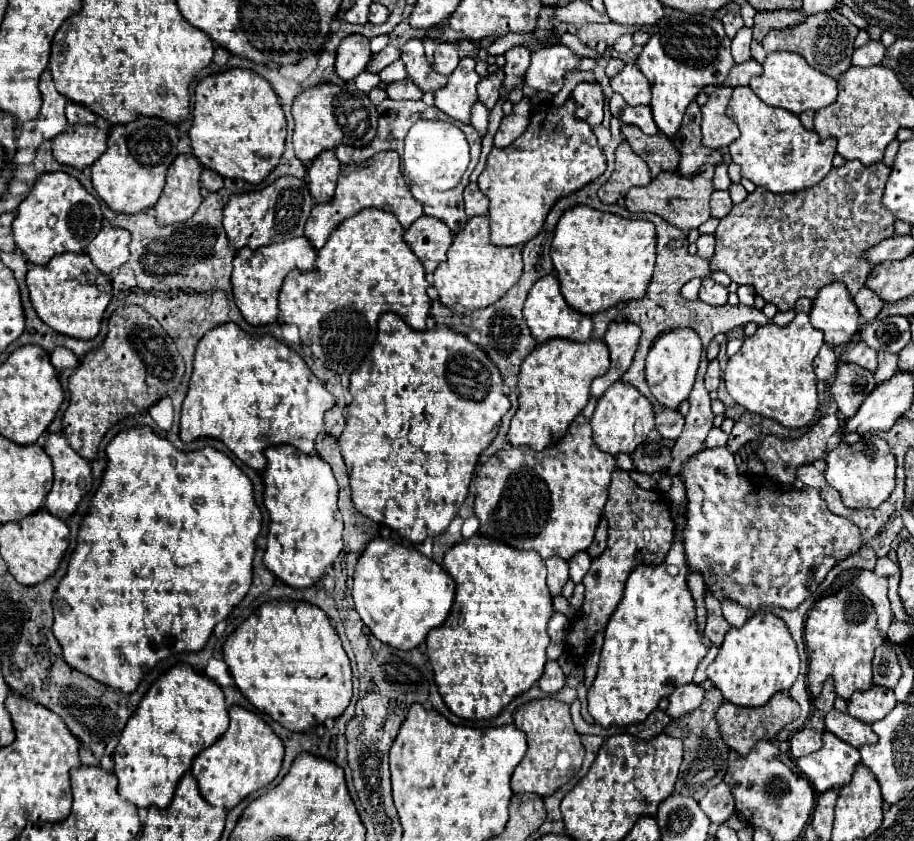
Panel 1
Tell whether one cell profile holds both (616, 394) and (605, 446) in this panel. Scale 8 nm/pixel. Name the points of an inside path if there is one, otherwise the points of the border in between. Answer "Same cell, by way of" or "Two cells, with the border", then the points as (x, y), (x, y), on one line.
Same cell, by way of (617, 414), (603, 434)

